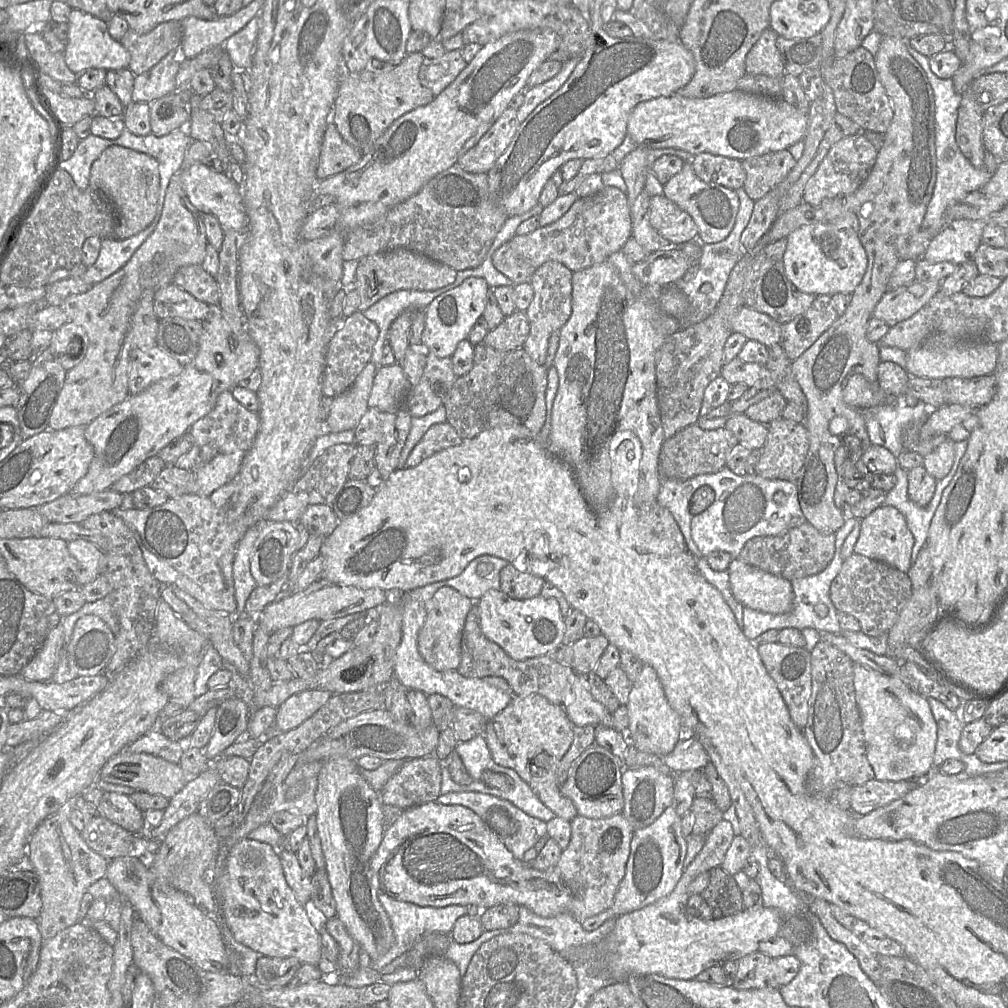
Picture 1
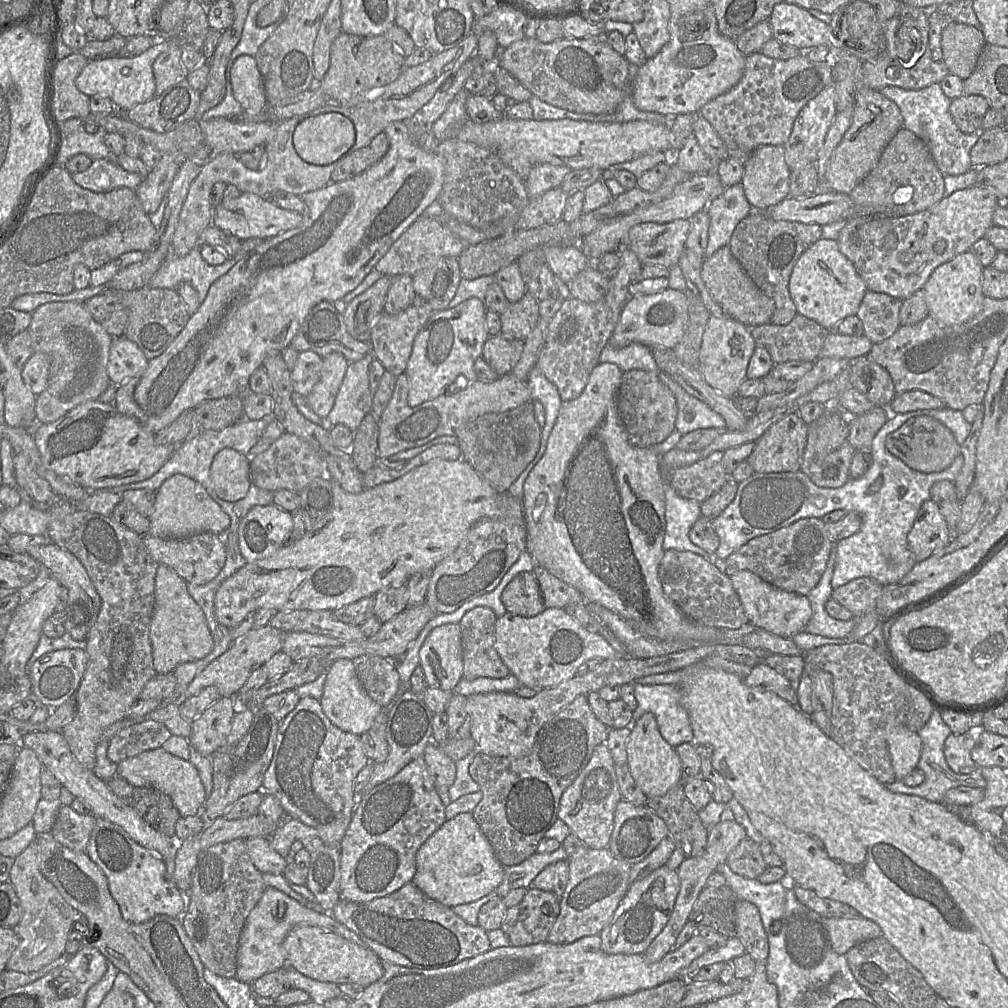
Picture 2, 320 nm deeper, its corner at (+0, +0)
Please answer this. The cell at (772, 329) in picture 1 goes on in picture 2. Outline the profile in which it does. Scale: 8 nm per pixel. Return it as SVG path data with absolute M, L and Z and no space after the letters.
M667 287L656 294L630 296L621 311L608 344L616 348L632 343L640 343L649 348L673 348L685 332L687 318L687 296L683 291Z

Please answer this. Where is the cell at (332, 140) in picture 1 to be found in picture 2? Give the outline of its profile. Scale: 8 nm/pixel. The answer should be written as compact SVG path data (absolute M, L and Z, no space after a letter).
M385 132L378 133L367 145L341 158L331 174L331 182L351 179L379 162L389 149Z

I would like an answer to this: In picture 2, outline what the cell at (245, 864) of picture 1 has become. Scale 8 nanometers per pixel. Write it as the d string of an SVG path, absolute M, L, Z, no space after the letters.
M294 927L286 936L283 947L286 951L287 966L292 966L301 974L320 982L357 984L366 988L383 975L381 960L371 949L318 927Z

